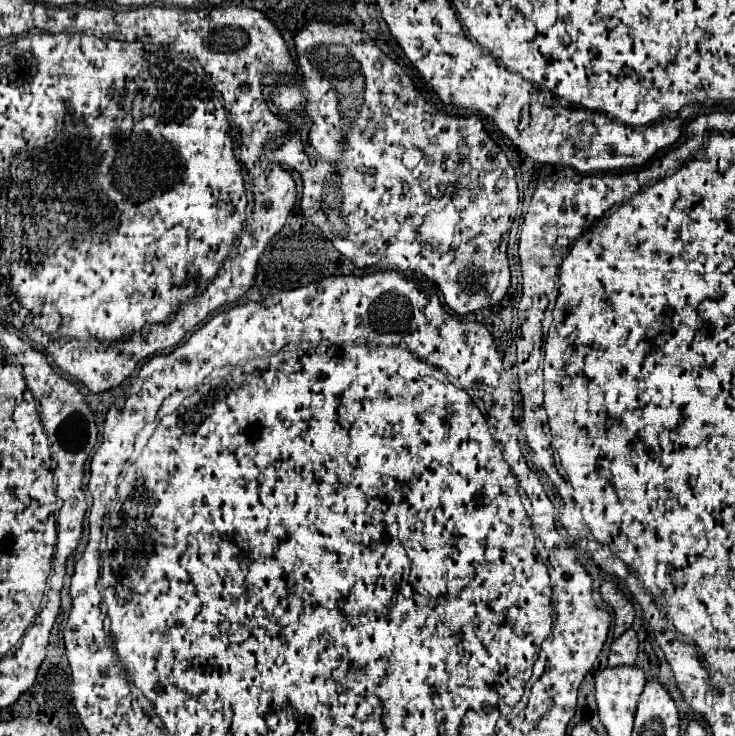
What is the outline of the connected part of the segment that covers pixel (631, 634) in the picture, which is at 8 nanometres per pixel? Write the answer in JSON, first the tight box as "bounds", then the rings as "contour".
{"bounds":[608,628,638,666],"contour":[[[630,628],[624,632],[620,638],[616,638],[610,646],[608,654],[608,666],[632,666],[636,662],[636,652],[638,652],[638,638],[636,632]]]}

